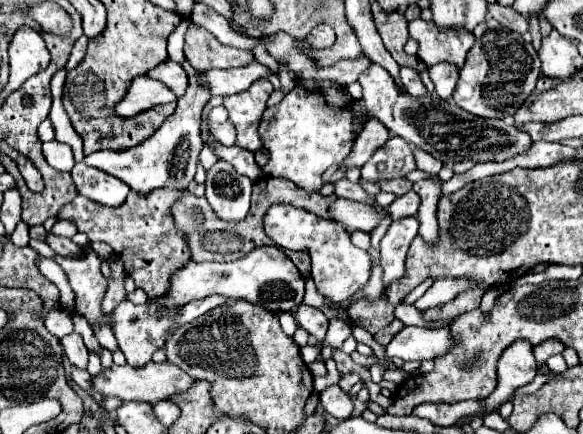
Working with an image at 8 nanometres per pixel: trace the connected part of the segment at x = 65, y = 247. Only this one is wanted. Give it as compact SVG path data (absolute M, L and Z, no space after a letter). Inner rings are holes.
M48 232L46 234L46 244L54 250L54 252L58 252L58 254L62 254L62 256L66 256L66 254L80 254L80 246L78 244L74 244L70 238L60 238L60 236L54 236L52 232Z

